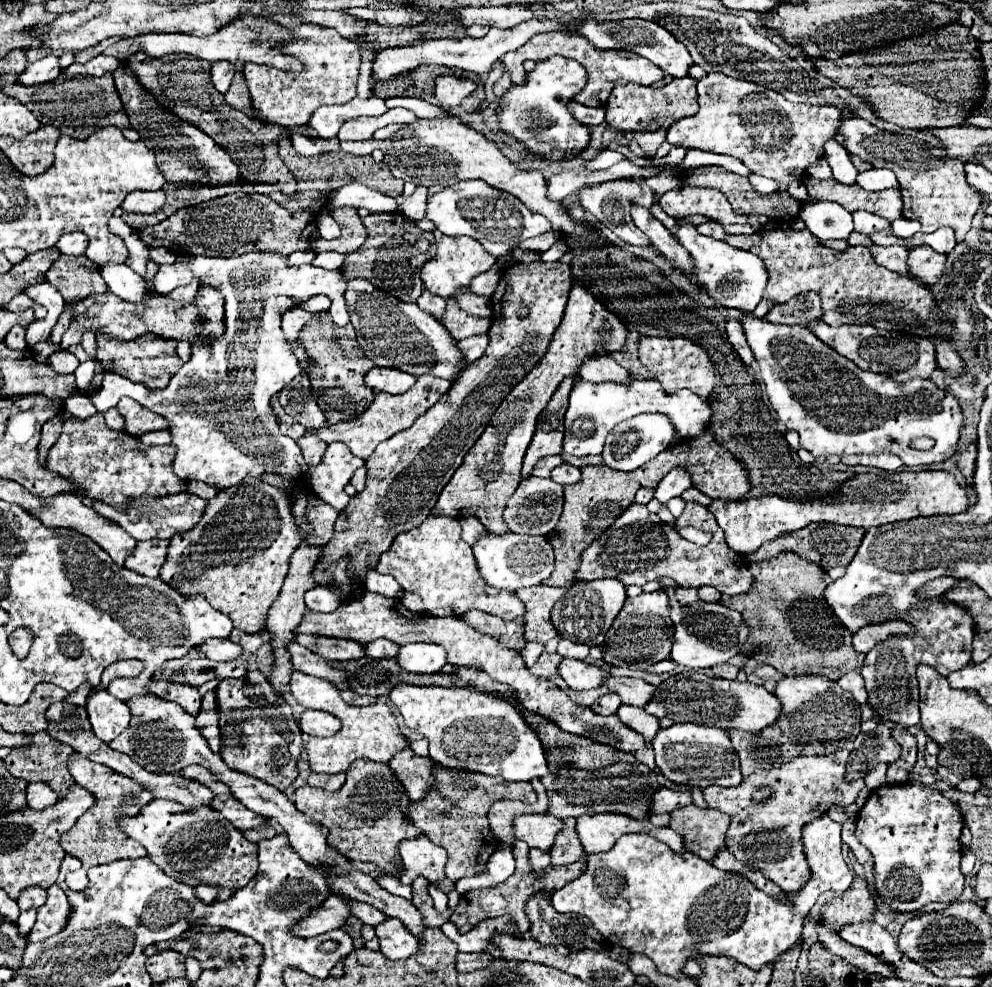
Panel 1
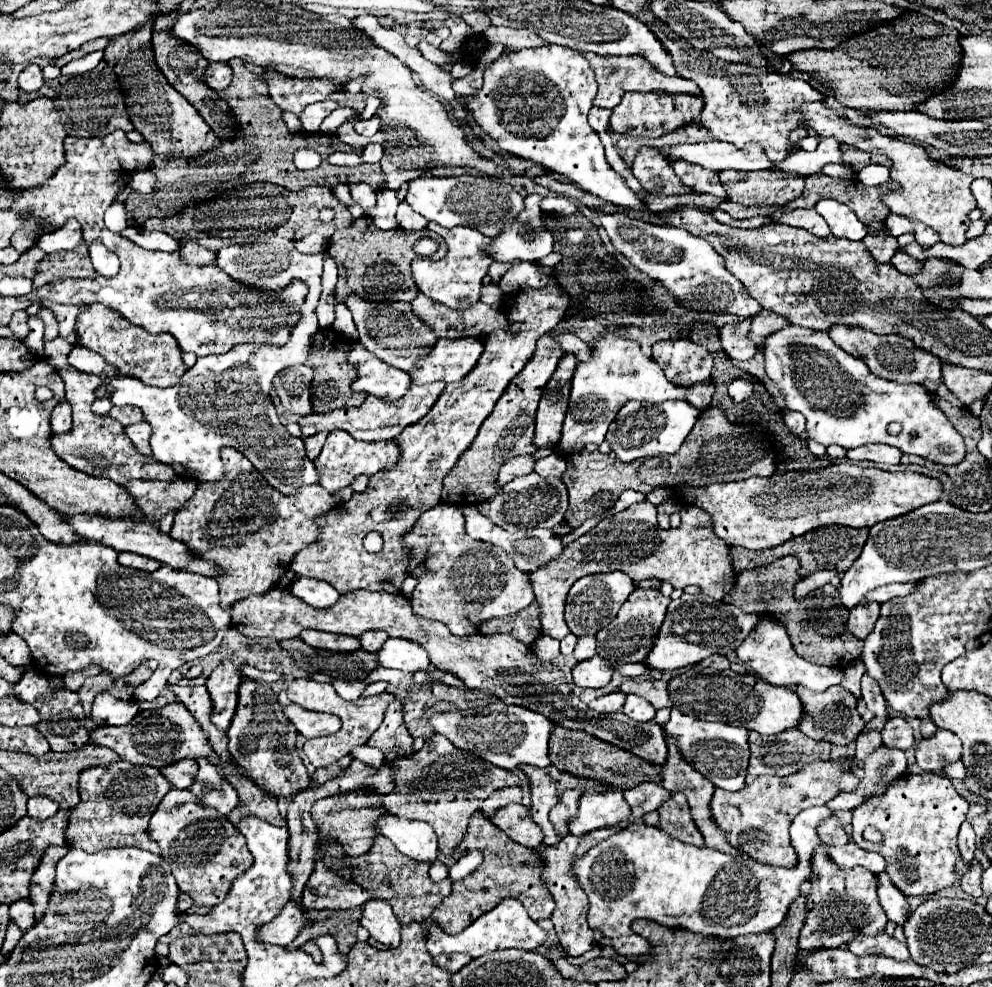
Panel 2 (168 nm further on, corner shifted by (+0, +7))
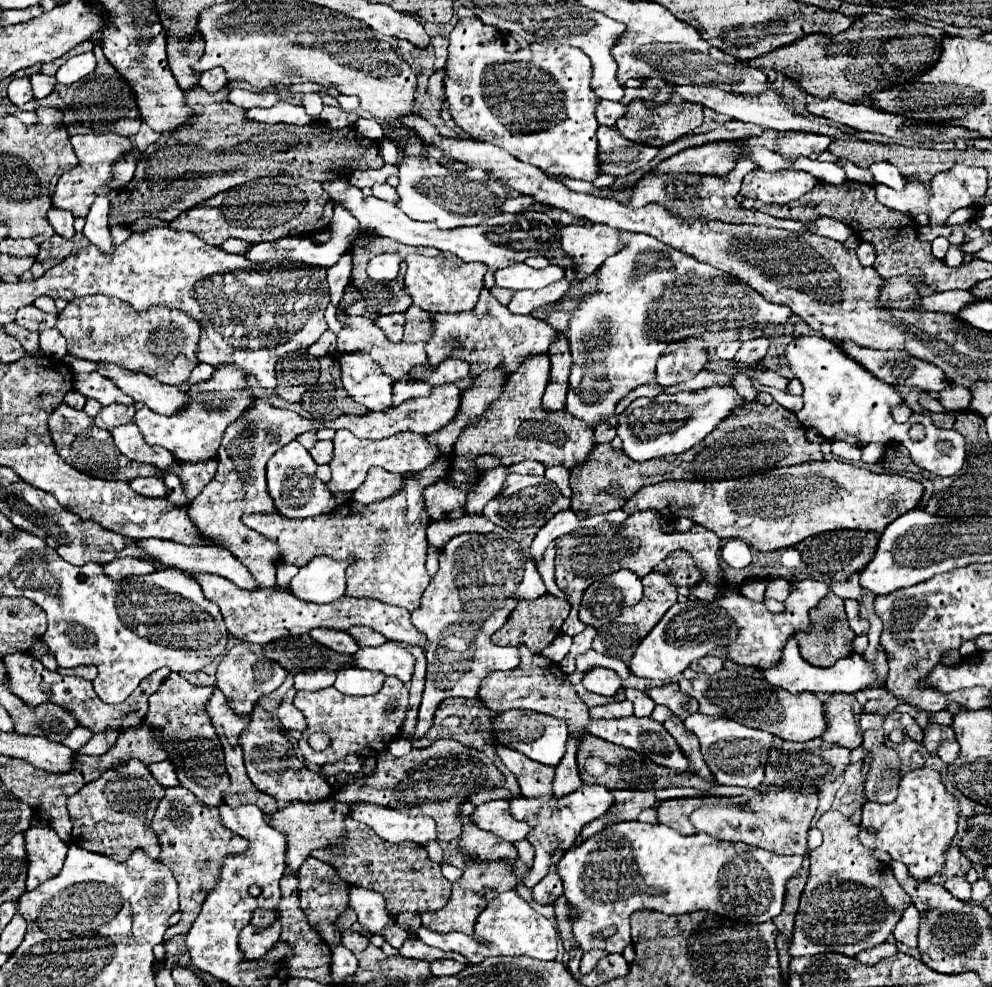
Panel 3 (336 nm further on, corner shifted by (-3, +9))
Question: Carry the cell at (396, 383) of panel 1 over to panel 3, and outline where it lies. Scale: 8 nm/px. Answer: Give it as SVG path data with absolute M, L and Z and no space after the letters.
M339 354L341 378L347 396L363 404L369 412L383 412L393 402L393 380L371 364L371 356L343 356Z

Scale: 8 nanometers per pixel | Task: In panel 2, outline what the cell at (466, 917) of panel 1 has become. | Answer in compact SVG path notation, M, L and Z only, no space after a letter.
M474 814L470 818L468 834L464 842L460 844L460 850L456 850L456 860L470 850L482 850L484 862L480 864L478 870L474 870L470 876L466 876L460 882L452 884L452 894L432 912L432 916L422 924L424 930L430 930L432 922L438 922L448 934L458 934L462 932L470 922L480 918L484 912L496 908L500 900L504 898L516 898L522 902L522 906L528 910L528 916L538 922L542 918L550 918L554 910L554 898L548 892L544 880L542 880L542 870L544 870L544 860L540 854L532 848L526 848L522 844L516 844L504 834L498 826L494 826L484 814Z

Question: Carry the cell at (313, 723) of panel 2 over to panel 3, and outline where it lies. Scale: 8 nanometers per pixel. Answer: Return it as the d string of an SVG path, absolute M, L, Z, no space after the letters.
M281 702L277 708L277 718L285 730L297 730L303 732L307 728L307 722L303 720L303 714L289 702Z

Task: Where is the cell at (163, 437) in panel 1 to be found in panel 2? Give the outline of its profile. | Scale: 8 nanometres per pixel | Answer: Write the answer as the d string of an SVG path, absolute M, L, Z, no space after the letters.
M146 420L128 426L126 432L128 432L128 438L130 438L130 440L136 444L136 448L140 450L140 454L146 454L146 456L152 454L152 452L150 452L150 444L148 444L148 442L150 442L152 428L150 428L150 424L148 424Z

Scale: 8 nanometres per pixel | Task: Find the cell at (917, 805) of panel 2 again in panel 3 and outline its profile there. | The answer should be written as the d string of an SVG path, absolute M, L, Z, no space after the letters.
M917 768L901 776L899 794L891 804L865 802L859 840L863 846L881 848L893 860L903 862L917 880L929 880L945 866L945 850L957 834L957 820L959 802L947 794L941 784L941 774L933 768Z

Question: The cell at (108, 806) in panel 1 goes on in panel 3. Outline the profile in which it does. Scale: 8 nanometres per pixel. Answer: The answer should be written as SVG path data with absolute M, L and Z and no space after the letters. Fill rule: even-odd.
M149 768L143 770L107 770L99 780L85 784L75 796L69 796L67 810L73 820L71 842L97 854L125 862L133 850L145 850L151 858L159 858L157 836L151 832L151 818L157 810L159 800L163 798L165 788L151 776ZM141 774L141 776L137 776Z

